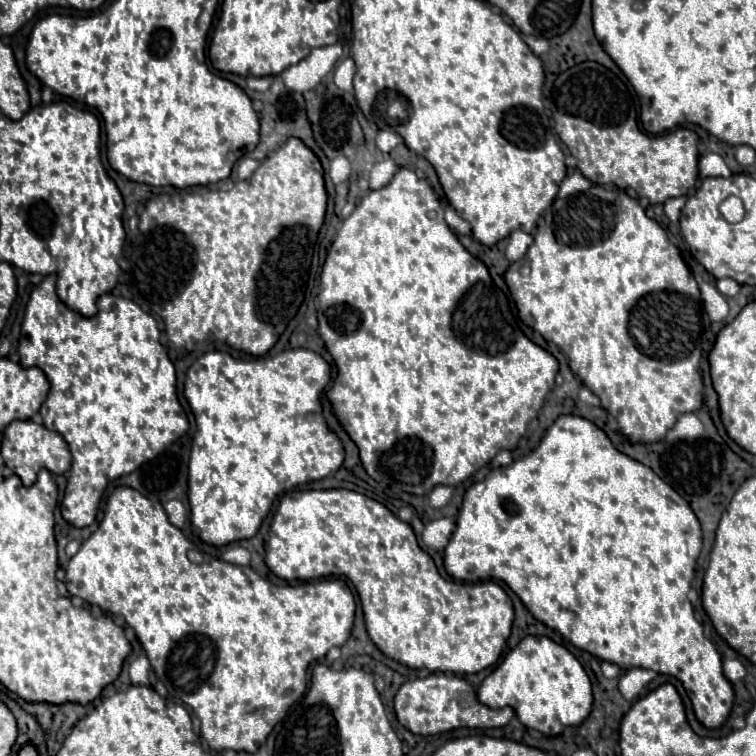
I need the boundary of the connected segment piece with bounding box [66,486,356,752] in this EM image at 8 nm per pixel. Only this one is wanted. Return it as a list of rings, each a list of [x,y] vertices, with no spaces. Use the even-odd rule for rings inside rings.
[[[120,486],[110,494],[106,508],[104,508],[104,520],[100,522],[98,530],[86,542],[82,542],[78,554],[74,558],[70,558],[70,562],[66,566],[66,588],[68,588],[68,594],[86,600],[90,606],[100,606],[104,612],[124,618],[126,626],[130,626],[134,630],[136,638],[140,640],[140,644],[150,660],[152,670],[156,672],[160,682],[164,682],[164,686],[168,690],[168,698],[172,702],[180,702],[194,710],[194,714],[198,716],[198,720],[202,724],[202,738],[208,742],[208,746],[212,750],[216,750],[216,752],[222,752],[222,750],[256,752],[258,746],[264,744],[264,740],[272,732],[272,728],[286,718],[288,708],[305,694],[308,686],[307,671],[311,664],[324,658],[332,646],[342,646],[348,640],[352,624],[354,624],[354,612],[356,612],[354,596],[352,596],[348,584],[344,580],[336,580],[336,578],[274,586],[268,580],[256,576],[256,572],[250,566],[244,566],[244,570],[242,570],[240,566],[222,562],[218,558],[209,558],[208,561],[198,566],[186,558],[186,552],[190,550],[190,545],[193,545],[192,541],[186,540],[185,535],[168,522],[168,516],[164,512],[162,504],[150,502],[140,492]]]

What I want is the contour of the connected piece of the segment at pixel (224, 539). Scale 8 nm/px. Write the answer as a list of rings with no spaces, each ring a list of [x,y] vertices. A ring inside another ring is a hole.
[[[286,350],[280,352],[278,356],[264,356],[264,358],[248,358],[248,360],[238,360],[232,358],[226,352],[210,352],[200,356],[188,370],[186,374],[186,382],[184,382],[184,396],[190,404],[190,410],[196,418],[196,436],[192,442],[192,452],[190,452],[190,462],[188,462],[188,502],[190,502],[190,520],[192,520],[192,528],[198,530],[198,538],[210,546],[226,546],[230,542],[238,542],[238,540],[246,540],[252,538],[264,516],[268,514],[270,506],[274,504],[274,500],[286,492],[292,490],[296,486],[320,480],[332,472],[336,472],[342,462],[344,462],[344,448],[342,442],[328,430],[324,418],[322,418],[322,408],[320,408],[320,394],[326,388],[326,384],[330,382],[330,366],[326,364],[326,360],[322,356],[318,356],[312,350]]]

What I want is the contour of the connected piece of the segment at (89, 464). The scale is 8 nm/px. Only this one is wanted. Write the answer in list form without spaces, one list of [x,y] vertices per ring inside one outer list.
[[[54,274],[46,276],[42,284],[48,286],[38,286],[26,304],[18,354],[22,368],[40,368],[50,382],[50,392],[40,408],[42,424],[58,432],[72,454],[72,468],[60,512],[68,524],[84,528],[94,522],[108,484],[124,474],[132,474],[144,462],[164,452],[186,434],[189,422],[178,402],[174,366],[166,356],[166,348],[160,344],[158,324],[150,314],[132,300],[104,294],[96,302],[98,314],[84,318],[58,300]]]

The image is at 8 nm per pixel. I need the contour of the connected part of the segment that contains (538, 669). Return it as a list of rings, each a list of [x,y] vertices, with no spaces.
[[[526,636],[502,664],[486,676],[478,700],[488,708],[510,706],[518,720],[544,736],[558,736],[566,726],[580,724],[592,708],[592,686],[582,664],[564,646],[546,636]]]

